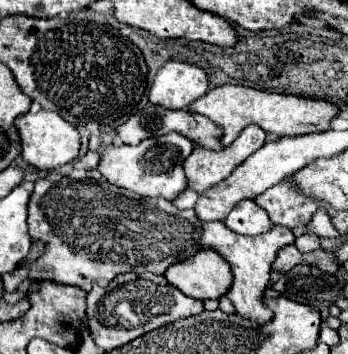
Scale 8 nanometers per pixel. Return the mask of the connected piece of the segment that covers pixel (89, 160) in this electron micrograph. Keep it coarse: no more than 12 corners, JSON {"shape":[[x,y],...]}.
{"shape":[[88,151],[74,163],[76,169],[96,169],[100,155]]}

